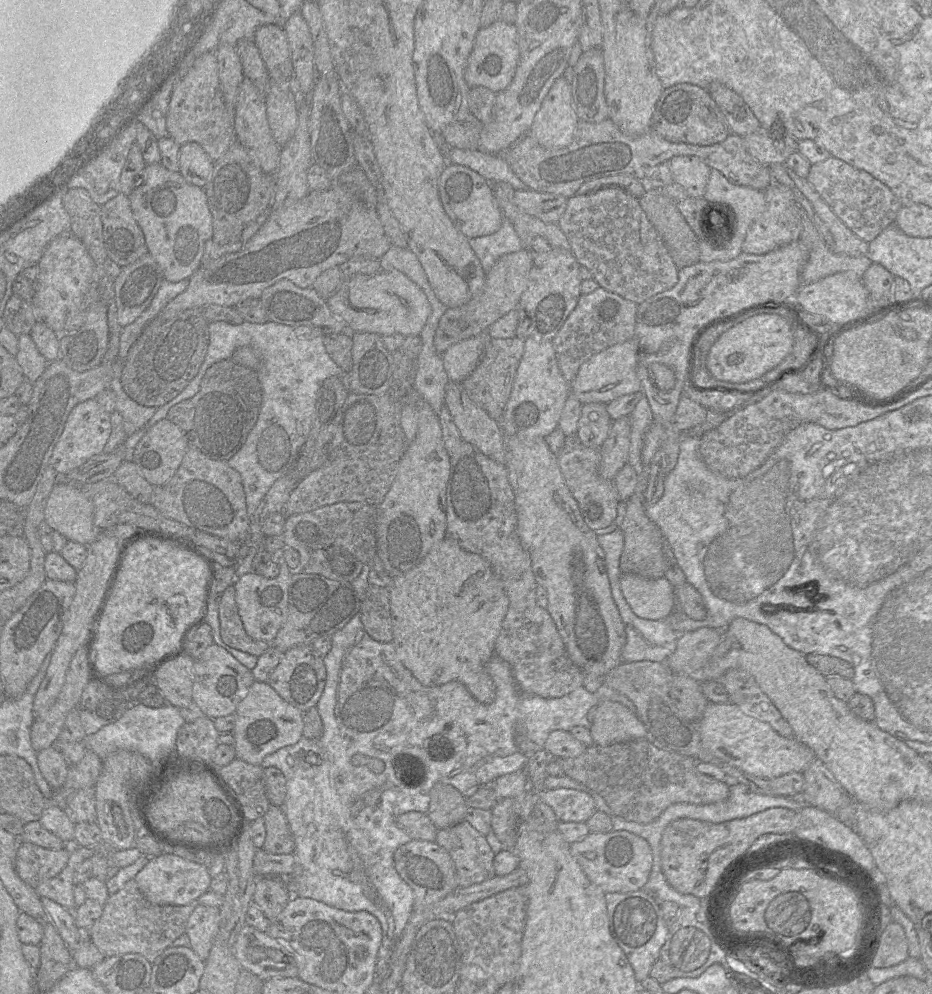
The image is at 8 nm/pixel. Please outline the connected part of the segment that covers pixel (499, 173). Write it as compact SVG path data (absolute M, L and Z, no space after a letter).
M448 148L447 162L470 168L490 184L504 182L515 190L529 190L512 171L502 155L492 155L478 149Z

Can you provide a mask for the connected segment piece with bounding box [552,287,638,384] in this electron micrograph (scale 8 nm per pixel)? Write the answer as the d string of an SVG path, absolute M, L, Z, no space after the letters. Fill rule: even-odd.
M602 287L580 296L575 309L552 340L559 368L568 384L574 380L580 366L593 355L635 338L637 306Z

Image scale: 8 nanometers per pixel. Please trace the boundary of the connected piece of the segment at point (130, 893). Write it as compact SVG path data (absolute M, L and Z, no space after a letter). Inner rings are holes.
M131 879L119 891L109 895L101 917L91 928L83 931L84 938L88 938L105 957L136 953L153 964L165 949L185 933L188 919L197 905L198 899L182 906L154 905Z

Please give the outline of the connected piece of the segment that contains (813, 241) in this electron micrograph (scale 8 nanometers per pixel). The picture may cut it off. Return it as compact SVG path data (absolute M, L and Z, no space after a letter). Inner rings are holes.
M803 210L798 241L806 249L806 262L801 271L801 286L844 271L853 271L862 278L873 263L866 255L851 257L833 252Z

